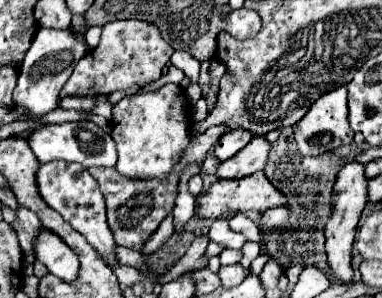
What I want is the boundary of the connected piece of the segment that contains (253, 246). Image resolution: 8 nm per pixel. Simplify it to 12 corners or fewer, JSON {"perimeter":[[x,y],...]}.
{"perimeter":[[247,241],[242,247],[240,261],[249,268],[260,253],[256,242]]}

